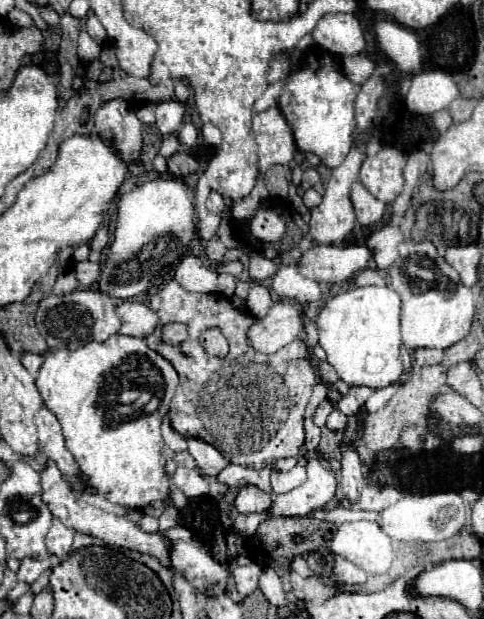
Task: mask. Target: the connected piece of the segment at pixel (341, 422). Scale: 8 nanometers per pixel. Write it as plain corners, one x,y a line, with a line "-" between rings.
333,409
331,415
327,417
327,429
329,431
343,431
345,427
347,427
347,417
339,409

